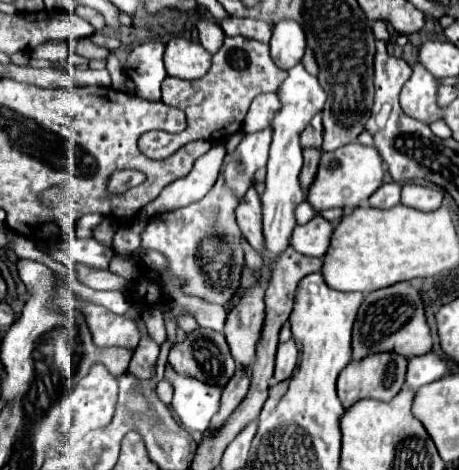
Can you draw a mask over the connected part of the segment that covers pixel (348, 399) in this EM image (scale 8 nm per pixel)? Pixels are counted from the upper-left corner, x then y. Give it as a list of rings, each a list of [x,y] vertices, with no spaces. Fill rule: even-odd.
[[[377,352],[371,354],[363,360],[353,360],[349,362],[343,372],[339,374],[337,380],[337,392],[345,408],[353,406],[361,398],[375,398],[375,400],[391,400],[405,384],[405,374],[407,374],[407,358],[395,352]]]

